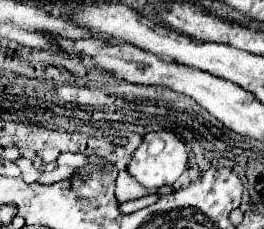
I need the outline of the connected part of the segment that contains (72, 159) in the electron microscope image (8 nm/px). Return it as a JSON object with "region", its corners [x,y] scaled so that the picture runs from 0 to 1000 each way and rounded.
{"region":[[[239,664],[223,690],[216,690],[216,716],[261,716],[277,734],[307,734],[326,712],[330,686],[322,672],[254,672]]]}

